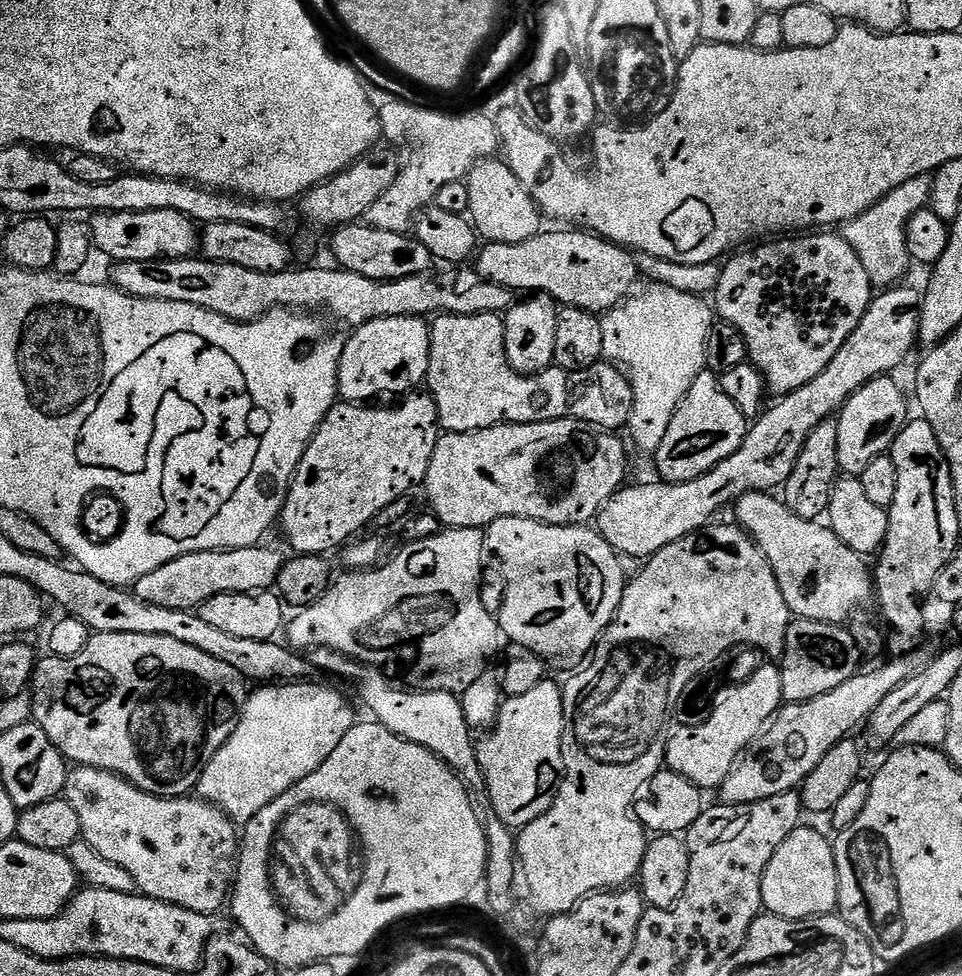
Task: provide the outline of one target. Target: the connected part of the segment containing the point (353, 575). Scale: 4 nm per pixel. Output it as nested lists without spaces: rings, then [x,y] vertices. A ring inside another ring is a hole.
[[[445,527],[442,532],[438,533],[436,537],[426,538],[424,541],[414,541],[412,543],[405,543],[403,545],[404,549],[401,550],[400,553],[397,554],[396,557],[393,558],[392,561],[387,564],[387,562],[381,563],[379,566],[374,568],[369,568],[367,570],[348,570],[343,574],[345,576],[337,575],[335,579],[329,583],[328,588],[322,594],[322,598],[318,598],[318,602],[314,602],[309,606],[309,608],[301,608],[299,611],[295,613],[296,616],[287,621],[286,624],[286,633],[288,632],[288,637],[286,637],[287,643],[291,645],[293,649],[296,650],[311,650],[313,648],[329,648],[330,650],[338,650],[343,656],[348,656],[352,660],[357,660],[360,664],[371,664],[373,666],[389,666],[388,664],[401,664],[404,667],[404,672],[408,675],[407,683],[409,685],[415,686],[419,691],[422,692],[455,692],[457,694],[463,694],[470,686],[474,686],[474,682],[478,682],[478,678],[482,678],[482,674],[484,672],[489,671],[490,664],[488,664],[488,659],[491,658],[492,655],[499,653],[502,648],[502,643],[500,644],[500,640],[502,641],[502,633],[500,631],[500,621],[497,619],[495,615],[492,616],[488,613],[488,608],[484,605],[484,600],[480,597],[480,567],[484,564],[484,556],[486,557],[486,536],[481,529],[478,528],[449,528]]]

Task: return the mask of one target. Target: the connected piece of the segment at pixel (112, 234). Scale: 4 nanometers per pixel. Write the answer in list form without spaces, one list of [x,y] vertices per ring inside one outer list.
[[[146,210],[142,214],[101,212],[91,217],[90,235],[97,253],[122,264],[182,260],[191,257],[198,248],[197,225],[186,214],[178,214],[178,210]]]

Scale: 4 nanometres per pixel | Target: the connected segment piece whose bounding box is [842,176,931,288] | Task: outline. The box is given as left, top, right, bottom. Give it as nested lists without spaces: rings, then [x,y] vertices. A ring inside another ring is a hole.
[[[919,176],[904,183],[886,195],[872,208],[868,208],[858,218],[849,220],[842,228],[844,240],[850,243],[859,260],[866,267],[867,276],[873,287],[893,287],[906,272],[912,259],[906,246],[905,230],[910,218],[918,210],[929,205],[931,179]]]

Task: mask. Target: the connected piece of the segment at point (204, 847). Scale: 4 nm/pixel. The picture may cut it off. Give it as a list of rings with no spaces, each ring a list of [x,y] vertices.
[[[83,766],[69,771],[63,795],[78,814],[82,839],[94,846],[106,862],[114,862],[128,871],[134,877],[139,895],[209,914],[219,913],[219,908],[229,903],[236,879],[241,837],[237,825],[221,808],[199,798],[155,796],[136,788],[129,780],[123,780],[113,772]]]

